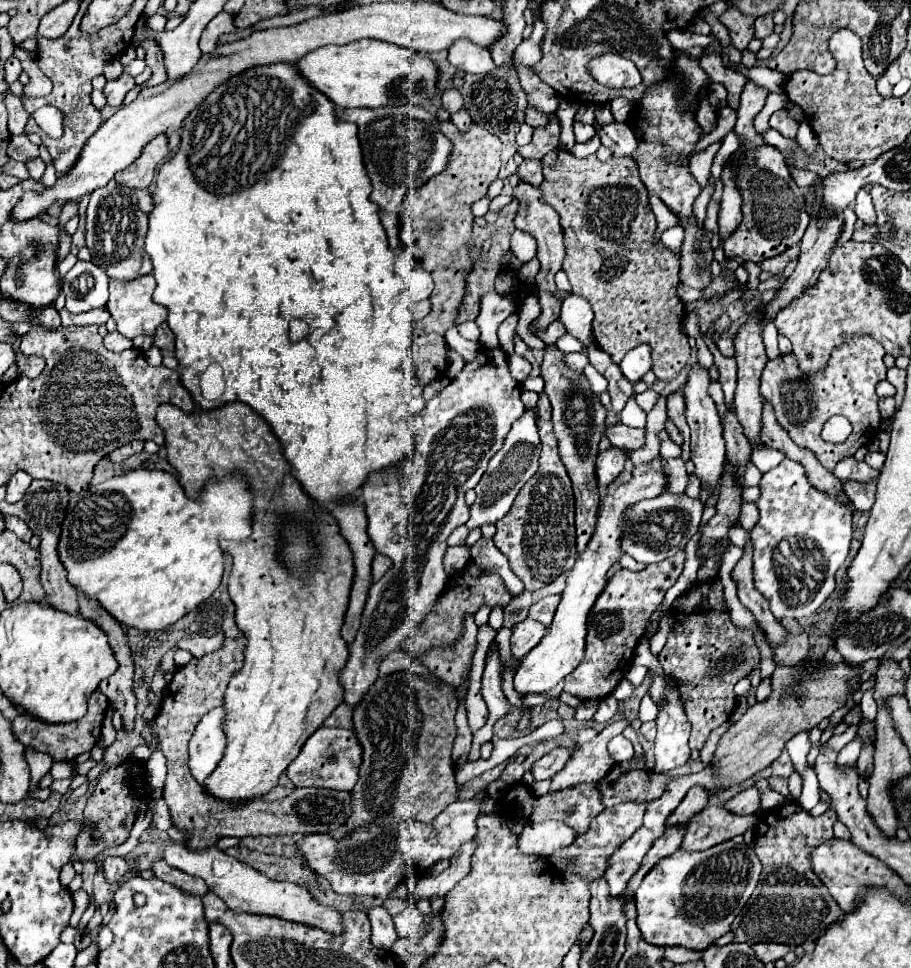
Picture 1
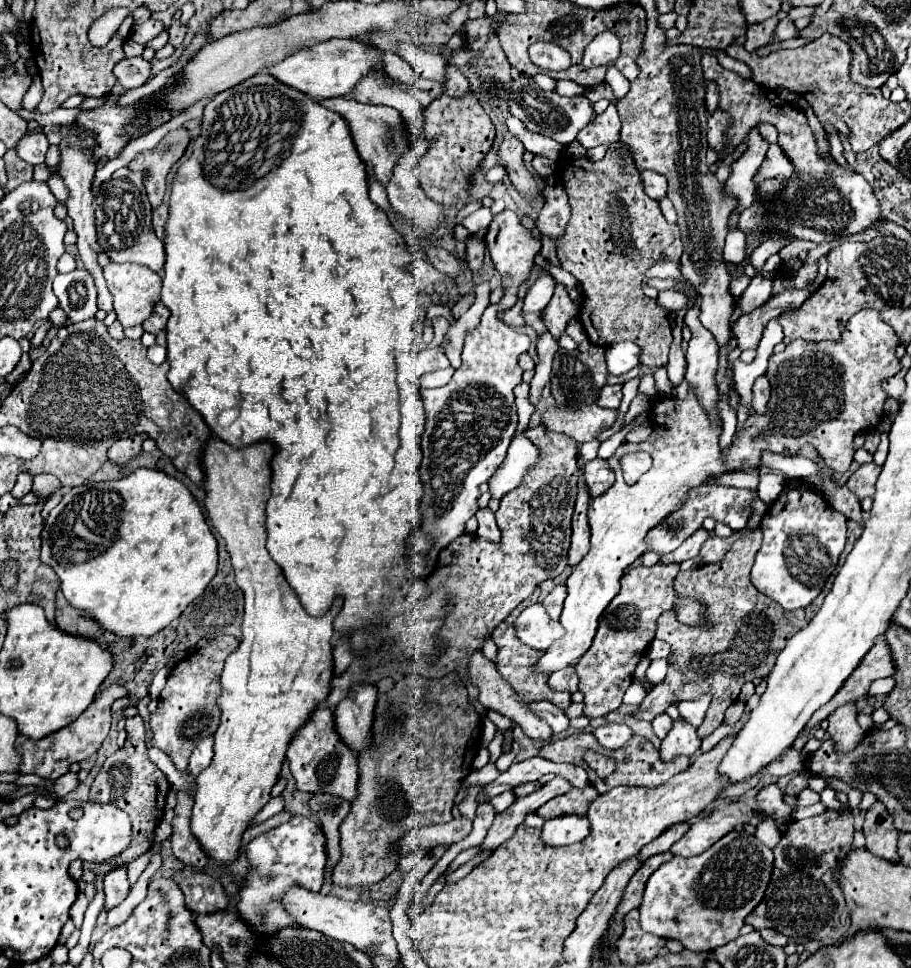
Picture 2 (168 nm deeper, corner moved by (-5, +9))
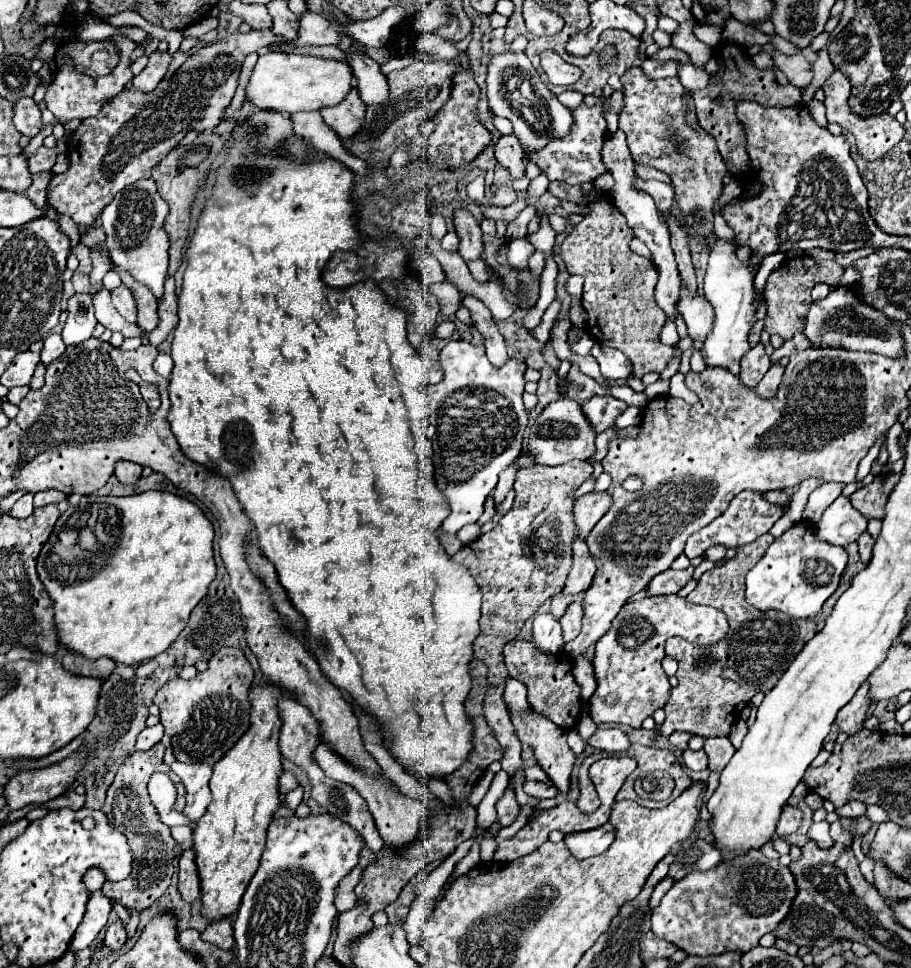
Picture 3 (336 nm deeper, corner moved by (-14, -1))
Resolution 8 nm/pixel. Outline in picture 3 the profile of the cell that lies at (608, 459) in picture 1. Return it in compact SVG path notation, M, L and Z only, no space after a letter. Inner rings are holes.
M588 493L574 503L574 521L576 521L576 537L586 539L592 527L602 519L602 515L610 509L610 495L602 493Z

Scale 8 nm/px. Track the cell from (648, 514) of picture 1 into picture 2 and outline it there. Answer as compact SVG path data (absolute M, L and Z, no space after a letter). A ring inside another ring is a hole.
M699 485L695 489L689 489L687 499L679 505L679 509L675 509L657 527L653 527L647 533L645 543L651 547L651 551L659 555L667 555L673 549L677 549L687 537L691 537L697 531L697 527L703 525L705 517L715 517L719 523L725 523L731 529L739 531L745 527L749 517L749 493L751 493L749 489L735 489L735 487L723 487L723 485Z

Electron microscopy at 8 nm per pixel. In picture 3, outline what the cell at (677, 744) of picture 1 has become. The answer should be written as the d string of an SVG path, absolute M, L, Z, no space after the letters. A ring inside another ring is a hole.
M686 749L682 753L682 759L684 759L684 765L692 771L704 771L708 767L708 759L706 759L706 753L704 751L692 751L692 749Z

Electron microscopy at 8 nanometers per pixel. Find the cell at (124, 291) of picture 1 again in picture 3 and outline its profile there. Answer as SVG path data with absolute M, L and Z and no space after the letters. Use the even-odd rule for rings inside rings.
M118 287L114 291L110 291L110 299L112 305L116 307L116 311L130 323L136 323L136 309L134 309L134 297L130 295L130 291L126 291L126 287Z

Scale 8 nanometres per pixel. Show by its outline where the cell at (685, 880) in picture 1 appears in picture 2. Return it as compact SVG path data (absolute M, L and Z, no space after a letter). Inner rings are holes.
M733 829L721 837L711 849L695 857L673 857L663 863L647 881L641 911L641 927L653 935L665 939L677 939L689 951L713 951L735 939L743 927L743 919L759 905L769 877L773 871L773 851L759 843L753 835Z

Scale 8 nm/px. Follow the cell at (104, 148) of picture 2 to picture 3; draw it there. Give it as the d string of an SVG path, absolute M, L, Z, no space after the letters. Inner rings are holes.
M248 31L248 33L232 33L216 43L204 45L198 51L194 51L184 65L172 75L166 77L158 83L158 87L150 93L142 93L134 87L126 87L124 91L120 91L120 95L108 99L100 113L96 117L88 117L80 123L80 127L70 135L68 143L77 143L75 148L70 151L68 159L70 159L70 167L68 171L54 175L48 187L48 195L50 195L50 203L56 211L70 215L80 231L80 237L92 229L94 221L98 219L98 215L102 213L102 209L114 199L114 195L118 191L122 191L124 187L136 183L138 179L148 179L152 169L170 153L170 149L174 149L174 145L188 133L188 131L206 131L206 129L214 129L220 121L222 121L222 111L230 105L234 91L238 87L238 77L240 77L240 67L246 55L268 47L272 43L276 43L278 37L272 31Z

